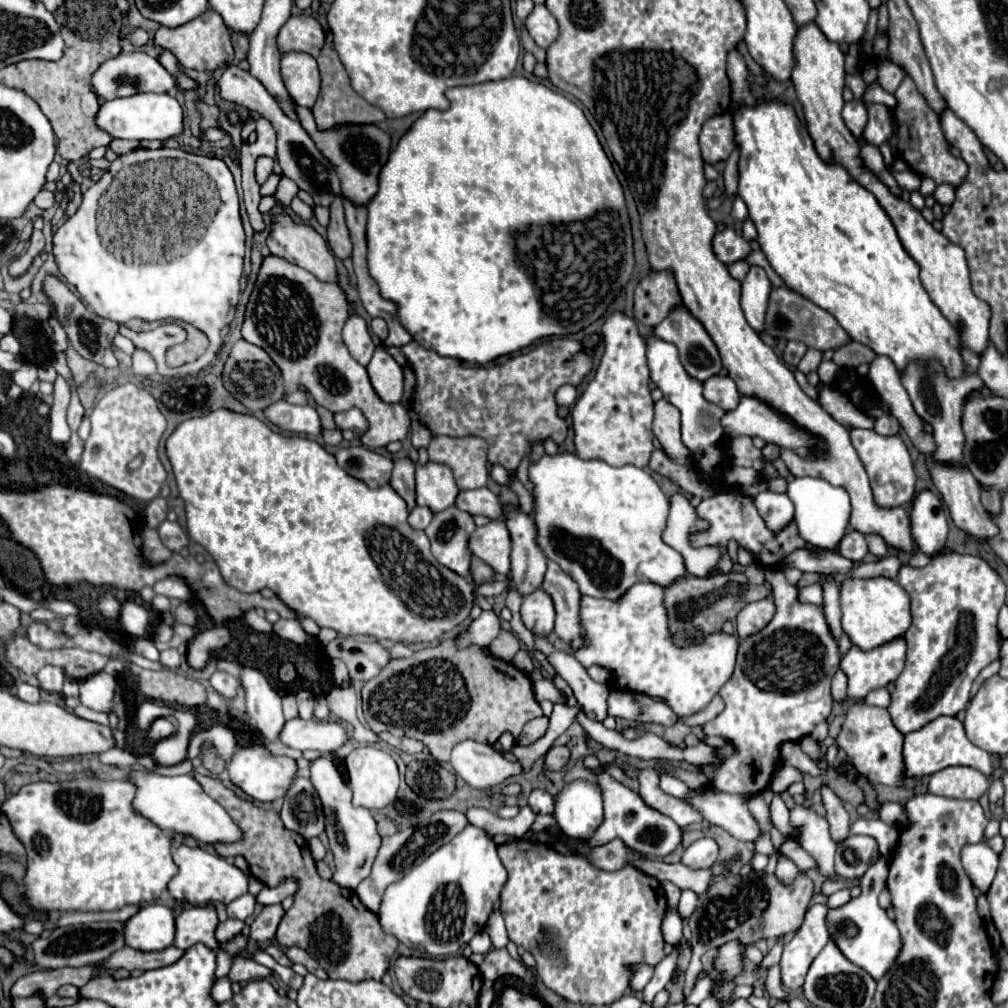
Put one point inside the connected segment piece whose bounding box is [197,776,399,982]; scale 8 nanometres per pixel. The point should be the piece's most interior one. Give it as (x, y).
(329, 922)

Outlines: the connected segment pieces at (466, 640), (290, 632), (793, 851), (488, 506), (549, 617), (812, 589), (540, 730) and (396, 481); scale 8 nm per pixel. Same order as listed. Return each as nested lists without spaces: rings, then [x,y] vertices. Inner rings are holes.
[[[489,610],[483,612],[479,618],[475,618],[465,630],[461,630],[455,636],[455,644],[459,650],[463,650],[463,646],[489,646],[489,642],[493,642],[497,638],[497,634],[501,632],[501,624],[499,624],[499,616]]]
[[[281,618],[273,628],[283,640],[289,640],[297,646],[307,646],[309,644],[309,636],[307,636],[307,632],[303,630],[303,626],[297,618]]]
[[[783,838],[781,846],[779,846],[781,854],[785,854],[787,858],[791,858],[799,870],[809,870],[809,868],[815,868],[815,860],[811,860],[811,856],[807,856],[807,852],[791,838]]]
[[[489,488],[459,492],[455,506],[469,514],[483,514],[491,520],[497,520],[503,516],[503,504],[501,504],[499,496],[495,492],[491,492]]]
[[[541,588],[527,594],[521,604],[521,620],[535,636],[547,638],[553,632],[555,622],[555,610],[549,594],[545,594]]]
[[[819,584],[799,588],[799,600],[811,602],[811,604],[823,604],[823,588]]]
[[[541,716],[541,718],[533,718],[525,724],[525,730],[521,732],[519,736],[519,744],[525,746],[525,744],[531,744],[535,742],[537,738],[541,738],[547,730],[547,724],[549,724],[549,718],[547,716]]]
[[[397,460],[391,476],[391,488],[405,500],[407,508],[415,508],[415,464],[411,460]]]

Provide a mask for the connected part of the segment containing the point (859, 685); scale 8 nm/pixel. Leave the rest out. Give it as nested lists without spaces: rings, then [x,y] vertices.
[[[893,640],[873,650],[851,650],[841,658],[841,670],[849,678],[847,696],[863,700],[871,690],[885,688],[897,680],[905,664],[905,640]]]

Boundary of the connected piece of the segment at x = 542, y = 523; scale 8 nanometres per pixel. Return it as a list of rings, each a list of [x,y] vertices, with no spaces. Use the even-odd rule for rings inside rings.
[[[565,452],[565,454],[555,454],[555,456],[543,456],[537,464],[531,464],[529,466],[529,478],[535,484],[533,510],[535,510],[535,522],[537,522],[537,542],[539,542],[541,550],[545,552],[545,556],[549,560],[555,560],[563,568],[563,572],[567,572],[571,578],[577,580],[583,596],[593,596],[593,598],[603,596],[607,600],[619,600],[633,584],[653,582],[653,584],[659,584],[661,588],[669,588],[677,578],[687,576],[683,556],[663,542],[663,532],[665,532],[665,524],[667,524],[667,516],[669,516],[669,498],[661,492],[659,484],[645,470],[631,466],[631,464],[615,468],[615,466],[609,466],[607,462],[603,462],[603,460],[581,460],[579,456]]]

